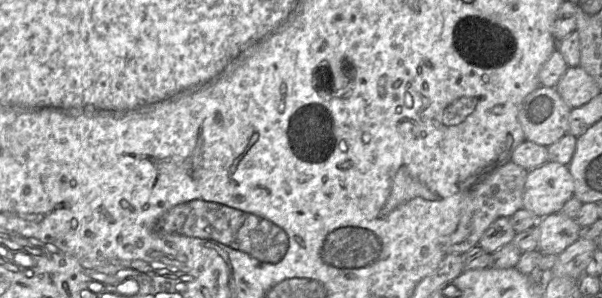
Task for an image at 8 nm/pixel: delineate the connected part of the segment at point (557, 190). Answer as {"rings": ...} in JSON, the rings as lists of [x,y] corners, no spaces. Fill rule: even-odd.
{"rings":[[[547,161],[528,171],[523,194],[523,208],[541,219],[560,212],[573,195],[574,180],[568,165]]]}

